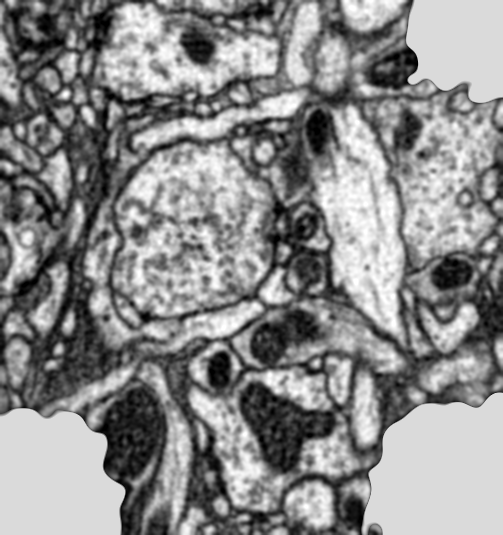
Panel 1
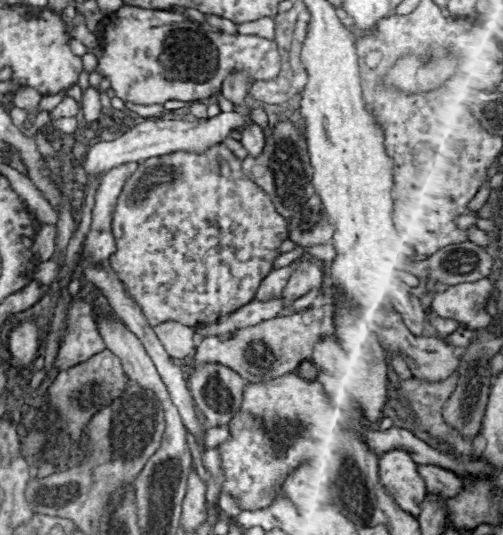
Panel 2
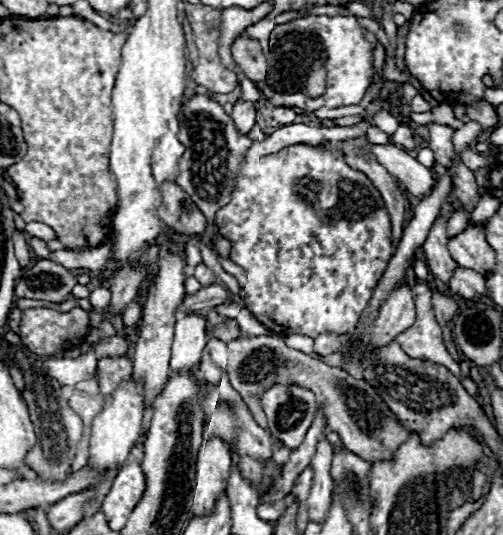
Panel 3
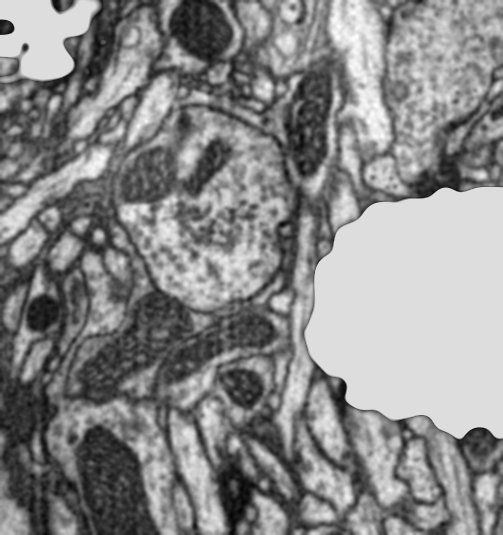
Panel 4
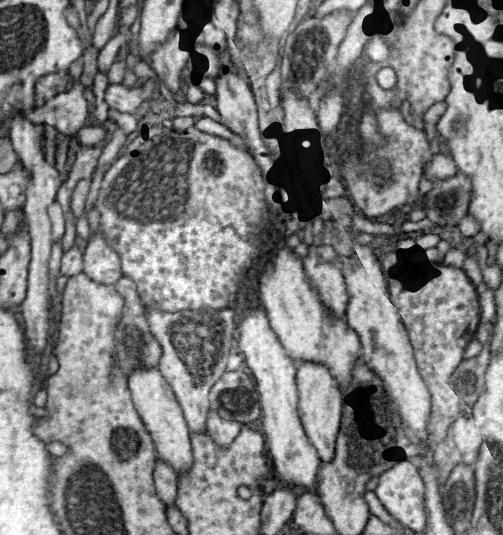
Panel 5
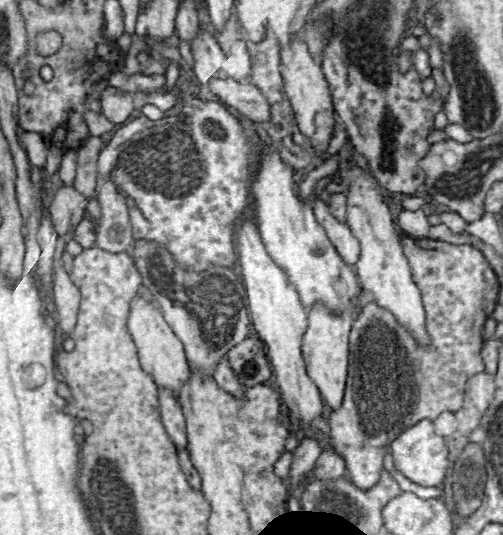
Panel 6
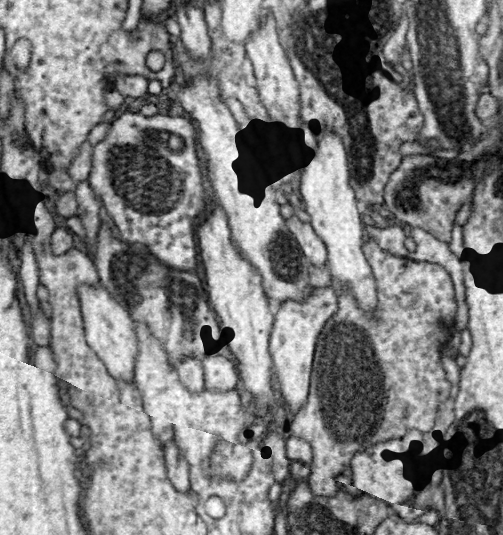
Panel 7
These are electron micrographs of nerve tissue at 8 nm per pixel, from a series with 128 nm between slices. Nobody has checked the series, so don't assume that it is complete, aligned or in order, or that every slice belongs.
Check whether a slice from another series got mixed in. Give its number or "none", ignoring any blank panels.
none

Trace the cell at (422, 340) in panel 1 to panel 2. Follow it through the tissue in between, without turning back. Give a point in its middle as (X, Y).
(406, 300)

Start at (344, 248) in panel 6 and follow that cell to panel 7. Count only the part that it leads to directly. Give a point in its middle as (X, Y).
(314, 249)

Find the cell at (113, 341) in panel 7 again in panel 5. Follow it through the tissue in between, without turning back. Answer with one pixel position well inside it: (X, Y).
(154, 401)

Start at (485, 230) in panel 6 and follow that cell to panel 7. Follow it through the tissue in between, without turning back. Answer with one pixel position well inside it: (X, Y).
(457, 246)

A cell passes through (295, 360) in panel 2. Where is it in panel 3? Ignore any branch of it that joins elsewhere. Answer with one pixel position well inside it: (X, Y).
(365, 426)

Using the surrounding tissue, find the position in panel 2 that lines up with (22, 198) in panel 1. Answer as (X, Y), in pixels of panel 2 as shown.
(20, 205)

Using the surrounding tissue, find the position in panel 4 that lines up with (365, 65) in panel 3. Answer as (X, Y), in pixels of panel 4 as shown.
(135, 42)

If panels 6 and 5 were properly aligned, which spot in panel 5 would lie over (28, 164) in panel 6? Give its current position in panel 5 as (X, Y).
(38, 170)

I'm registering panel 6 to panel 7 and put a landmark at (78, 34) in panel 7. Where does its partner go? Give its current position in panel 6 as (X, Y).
(84, 40)

